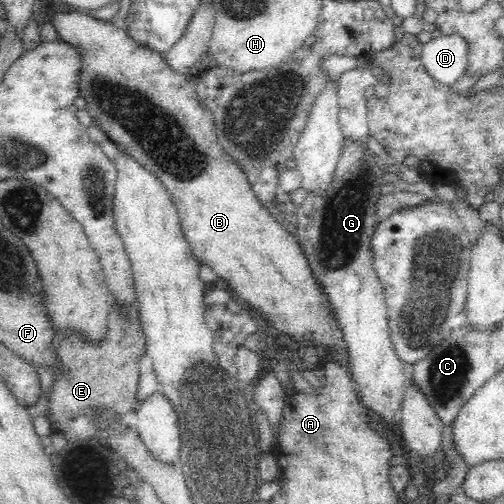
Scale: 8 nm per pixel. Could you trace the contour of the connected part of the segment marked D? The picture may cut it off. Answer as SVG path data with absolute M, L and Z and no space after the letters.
M458 34L441 35L423 45L421 61L434 80L450 87L466 70L467 43Z

